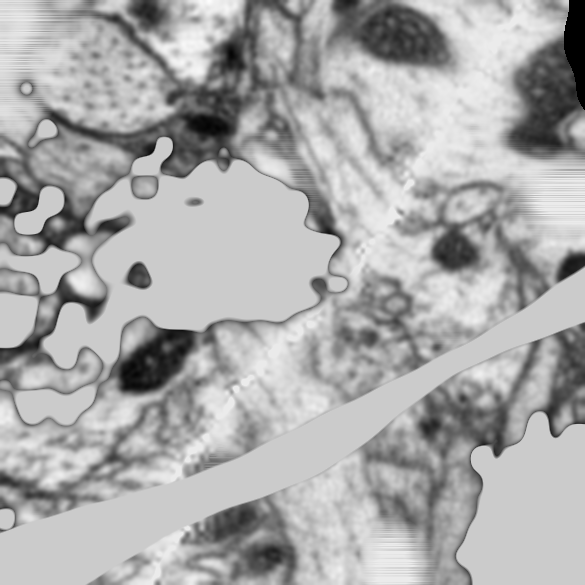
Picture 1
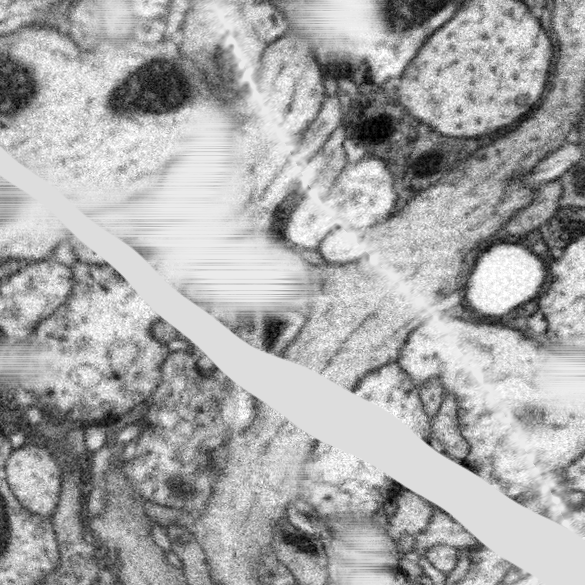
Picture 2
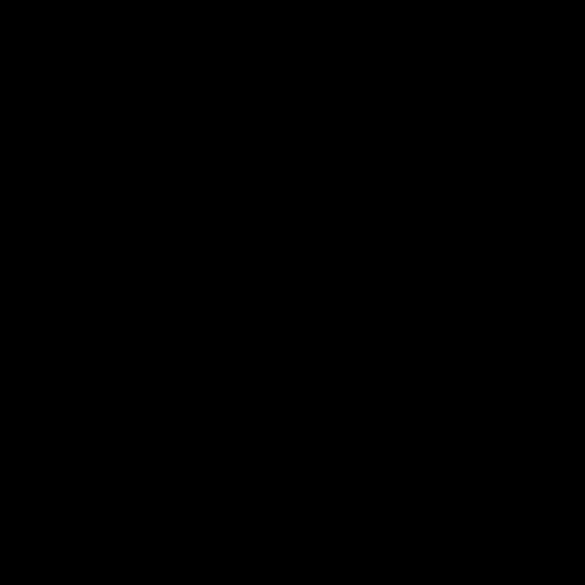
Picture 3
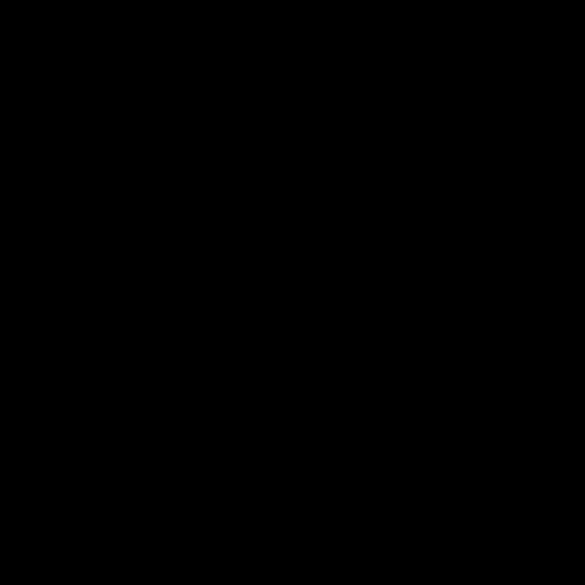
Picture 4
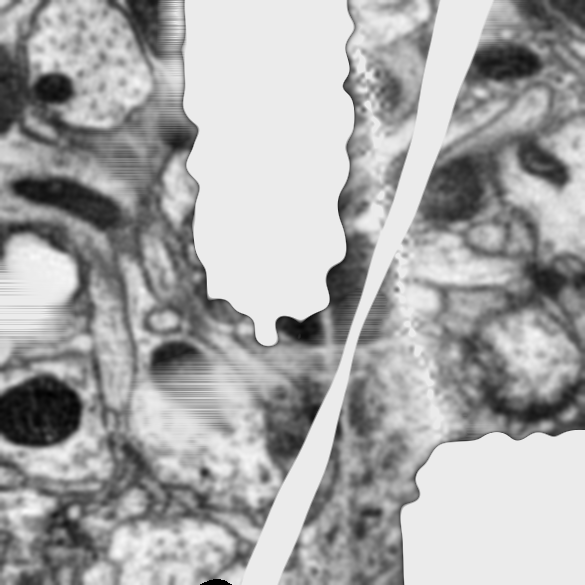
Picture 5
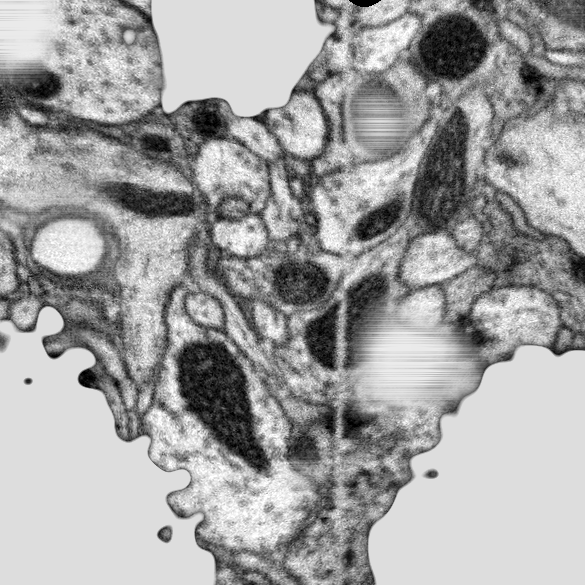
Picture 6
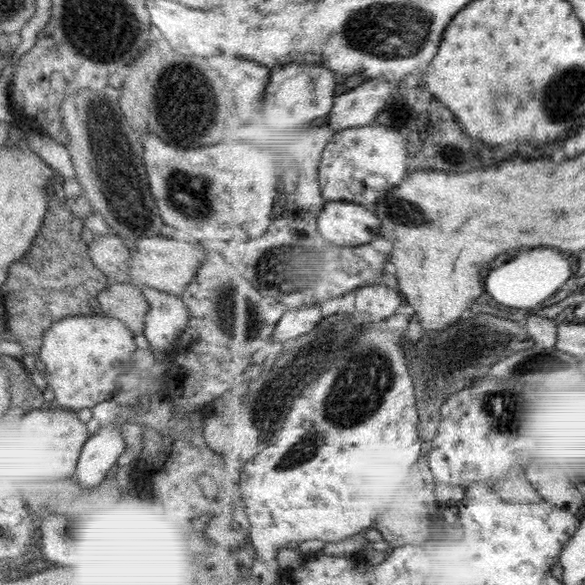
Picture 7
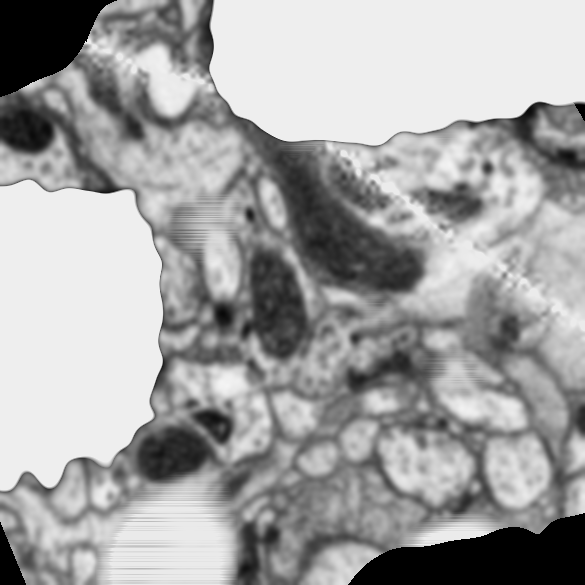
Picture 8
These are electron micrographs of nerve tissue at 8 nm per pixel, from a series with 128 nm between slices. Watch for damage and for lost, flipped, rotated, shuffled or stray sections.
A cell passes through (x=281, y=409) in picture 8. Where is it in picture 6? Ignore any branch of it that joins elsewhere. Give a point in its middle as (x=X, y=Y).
(x=431, y=261)

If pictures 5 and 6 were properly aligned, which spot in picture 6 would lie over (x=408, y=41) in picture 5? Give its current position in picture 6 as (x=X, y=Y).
(x=404, y=57)

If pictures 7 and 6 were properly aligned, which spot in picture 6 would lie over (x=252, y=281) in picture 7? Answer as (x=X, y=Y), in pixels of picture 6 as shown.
(x=329, y=295)

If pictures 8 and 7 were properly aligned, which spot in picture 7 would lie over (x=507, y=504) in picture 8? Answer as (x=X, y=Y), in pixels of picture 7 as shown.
(x=23, y=418)

